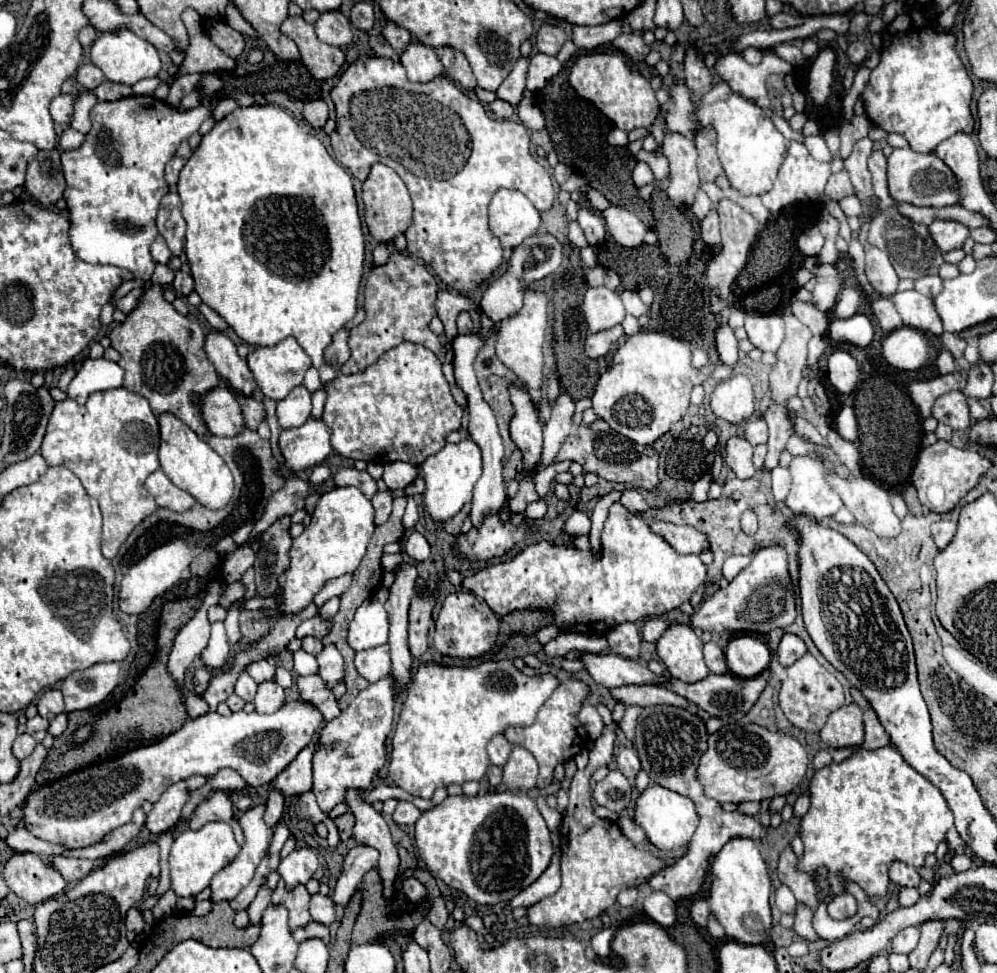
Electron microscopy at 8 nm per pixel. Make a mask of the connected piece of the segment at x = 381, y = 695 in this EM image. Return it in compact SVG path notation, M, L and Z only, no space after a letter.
M385 676L375 684L369 684L357 694L347 710L339 718L325 724L323 750L315 750L313 758L313 792L323 812L343 802L343 794L349 788L367 790L377 770L385 764L385 738L394 721L395 678Z

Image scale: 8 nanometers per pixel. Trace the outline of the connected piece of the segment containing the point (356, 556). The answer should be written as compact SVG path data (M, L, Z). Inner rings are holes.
M333 488L325 492L319 498L309 526L299 538L293 540L291 566L279 578L279 596L283 598L279 610L283 614L303 610L303 606L313 602L313 596L329 578L353 572L365 554L373 530L373 506L359 488Z

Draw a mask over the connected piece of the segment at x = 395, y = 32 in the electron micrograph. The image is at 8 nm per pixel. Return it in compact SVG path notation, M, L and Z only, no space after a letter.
M389 22L385 28L383 28L383 36L387 38L387 42L393 46L393 50L397 54L403 54L405 48L411 44L411 34L399 26L395 26L393 22Z

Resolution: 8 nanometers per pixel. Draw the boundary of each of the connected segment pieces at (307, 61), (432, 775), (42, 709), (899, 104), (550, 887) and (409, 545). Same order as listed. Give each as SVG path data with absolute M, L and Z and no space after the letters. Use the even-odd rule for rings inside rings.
M289 16L281 24L281 32L287 34L297 44L301 52L301 62L307 66L313 78L327 80L341 70L345 62L345 54L341 52L341 48L321 42L313 30L313 24L305 22L303 18Z
M487 660L477 666L443 666L439 662L419 664L407 688L407 698L393 736L393 752L389 762L391 780L411 796L419 798L431 798L437 788L447 788L449 784L463 784L471 780L471 774L473 780L481 780L489 768L487 744L491 738L503 734L509 726L531 726L537 710L557 686L559 680L553 674L525 676L515 668L513 660Z
M47 690L37 702L37 710L39 710L39 716L53 720L57 714L61 714L65 710L63 694L59 690Z
M905 6L903 14L885 28L885 32L881 34L881 62L877 68L871 70L871 78L861 98L867 106L867 118L875 126L905 136L915 152L933 152L935 146L951 134L973 130L973 116L969 110L973 84L965 72L961 58L955 52L955 38L949 32L935 32L933 20L927 20L925 12L921 10L921 6Z
M555 848L555 854L553 854L553 860L549 864L549 868L531 884L527 886L525 890L521 890L511 902L509 906L511 908L517 908L517 906L533 906L537 904L539 900L555 894L555 890L559 890L561 886L561 872L559 872L559 858L561 858L561 852Z
M413 530L403 540L403 552L407 556L411 556L413 560L417 560L417 562L427 560L429 558L429 542L425 540L425 536L421 532Z

